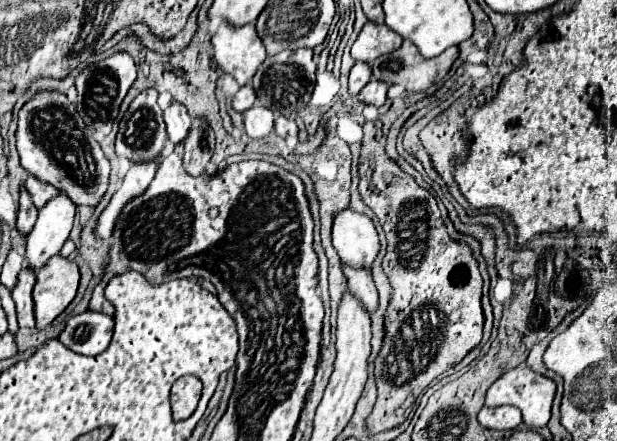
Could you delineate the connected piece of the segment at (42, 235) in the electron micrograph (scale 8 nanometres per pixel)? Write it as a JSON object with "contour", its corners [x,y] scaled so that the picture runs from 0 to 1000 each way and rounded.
{"contour":[[[94,431],[94,444],[88,444],[81,458],[75,458],[75,467],[68,467],[68,476],[62,476],[55,522],[45,531],[39,599],[62,612],[81,580],[94,576],[100,553],[110,544],[120,490],[120,458],[113,458],[113,449]]]}

